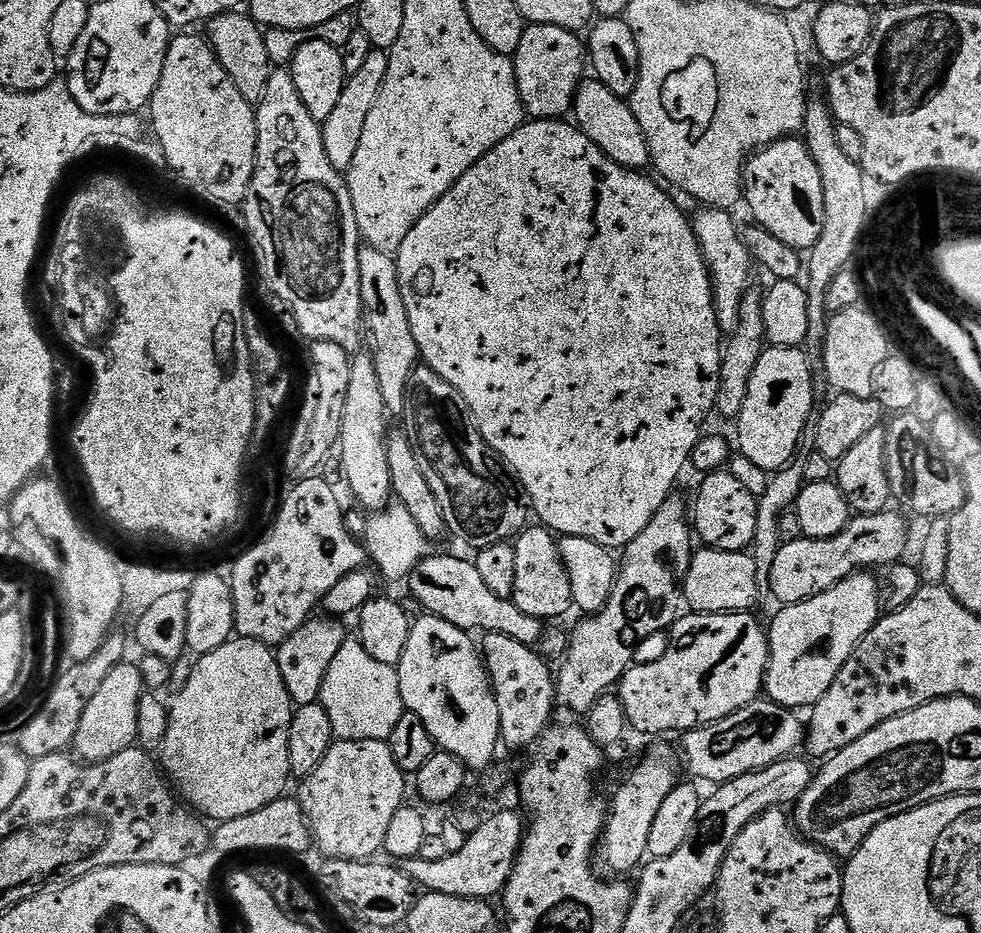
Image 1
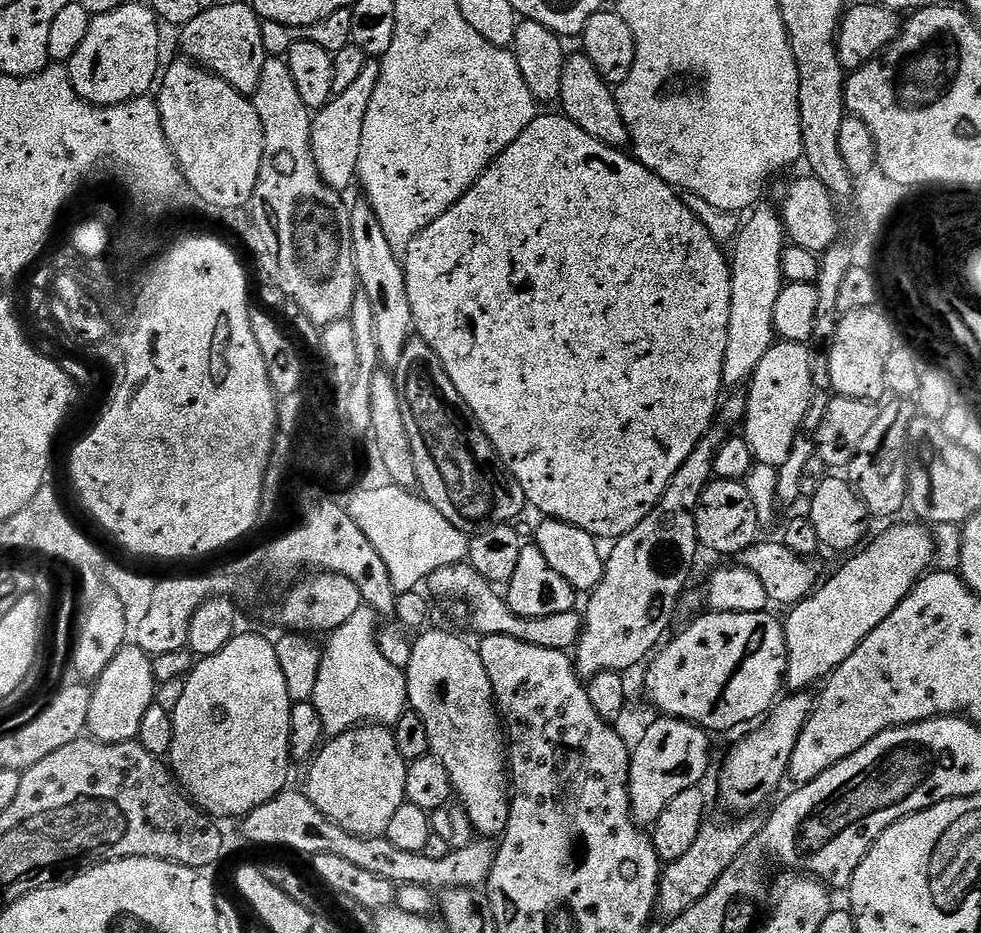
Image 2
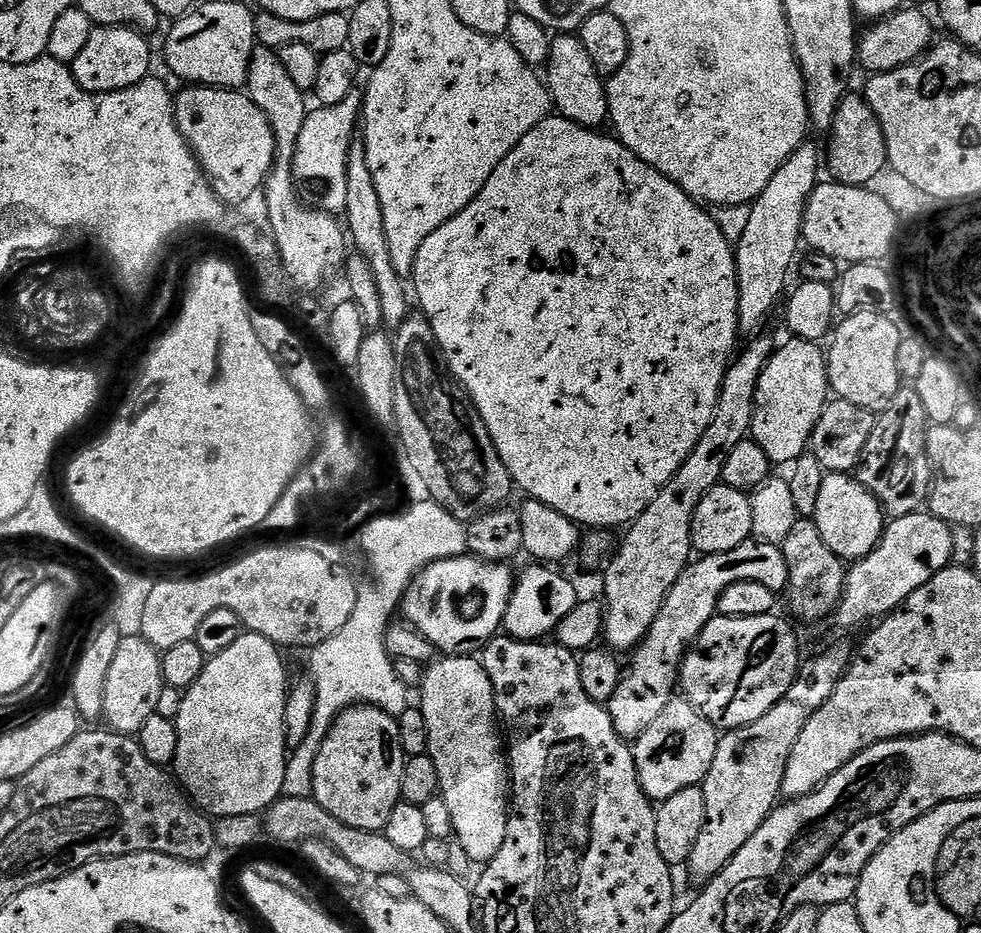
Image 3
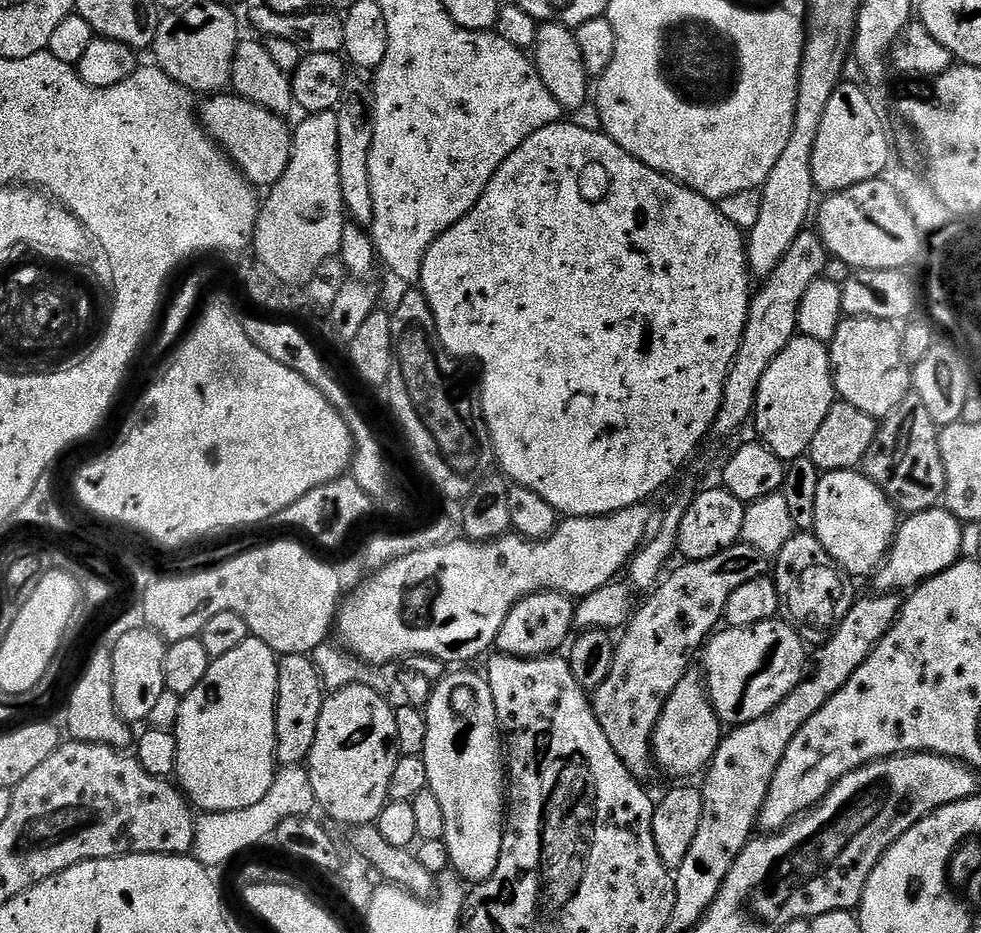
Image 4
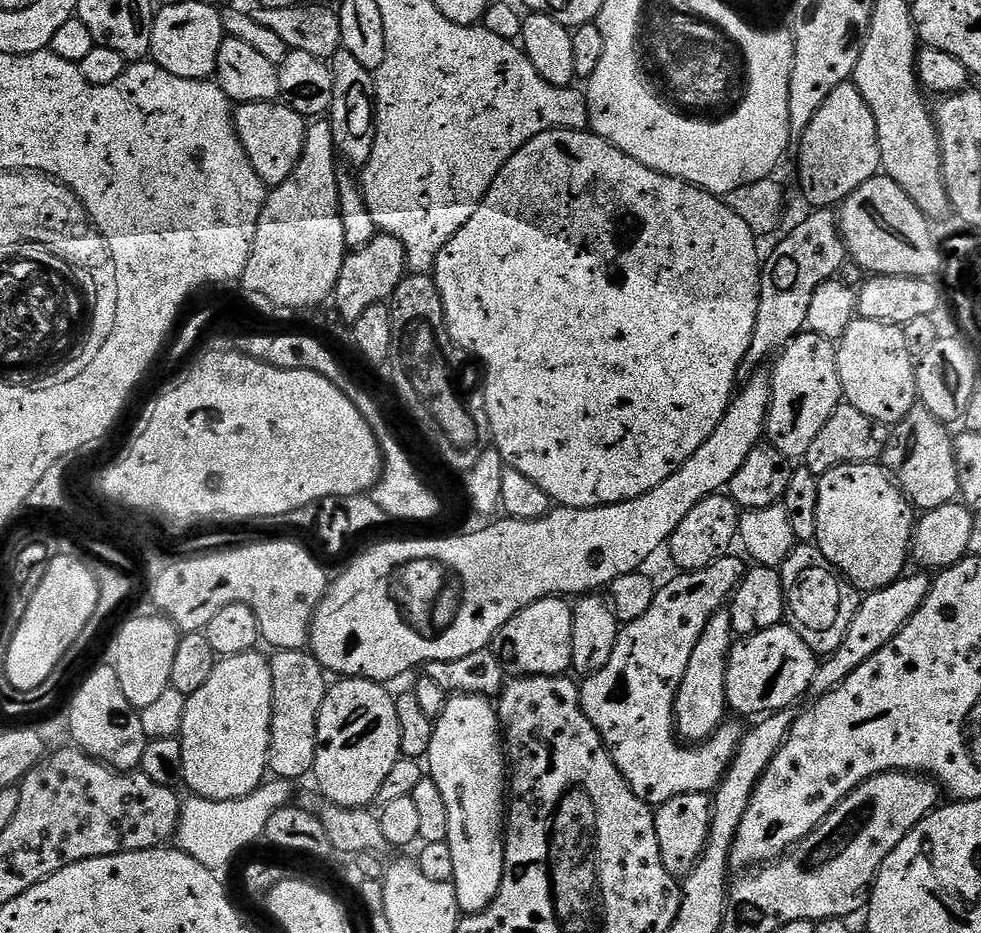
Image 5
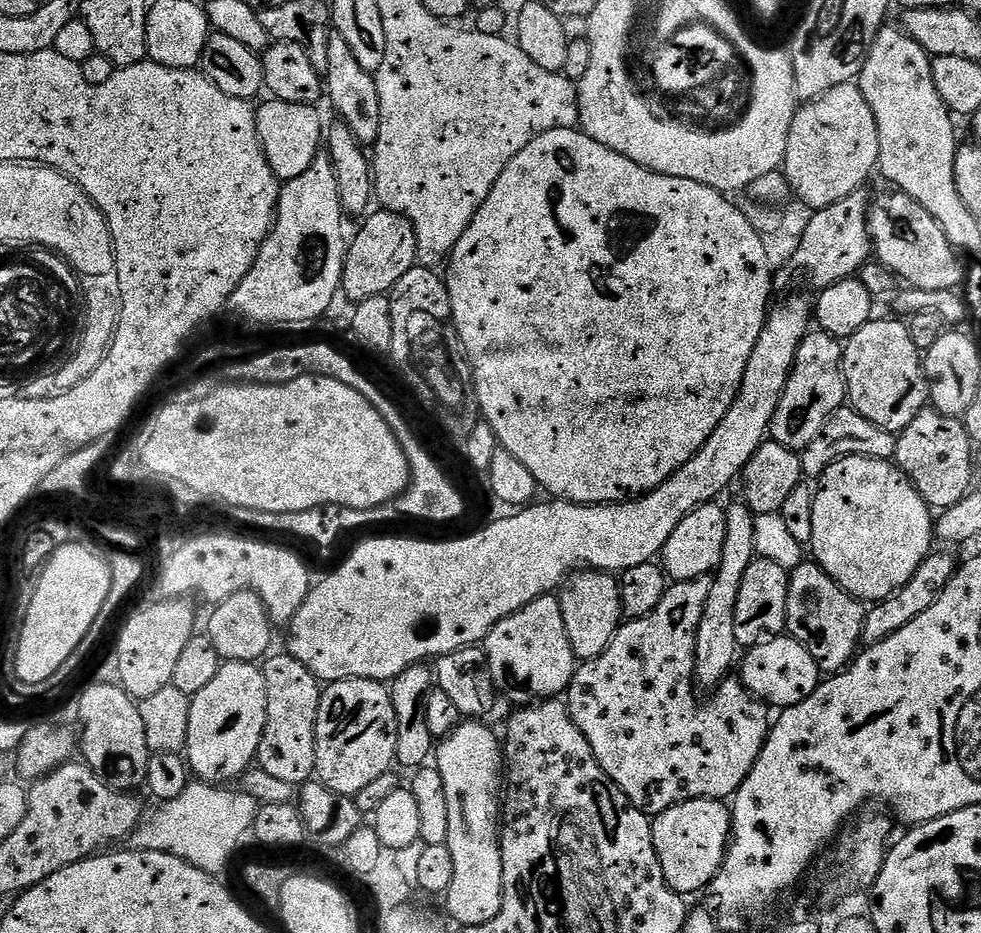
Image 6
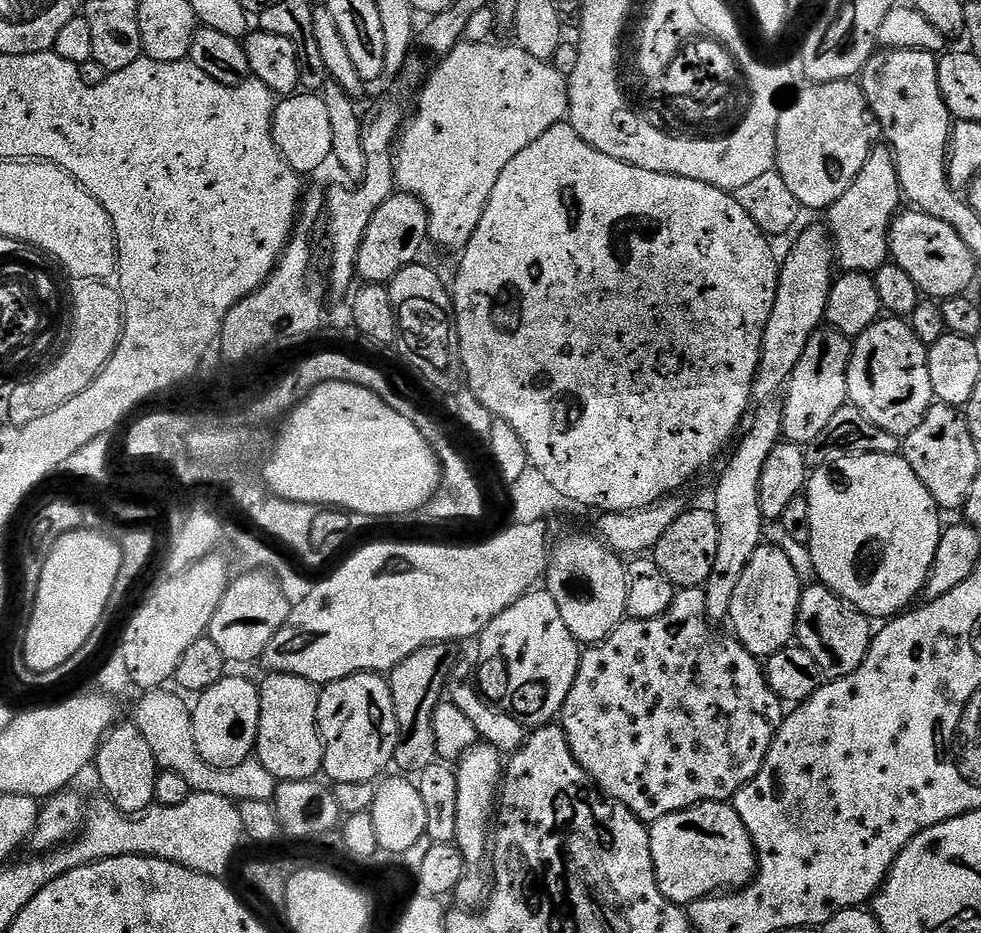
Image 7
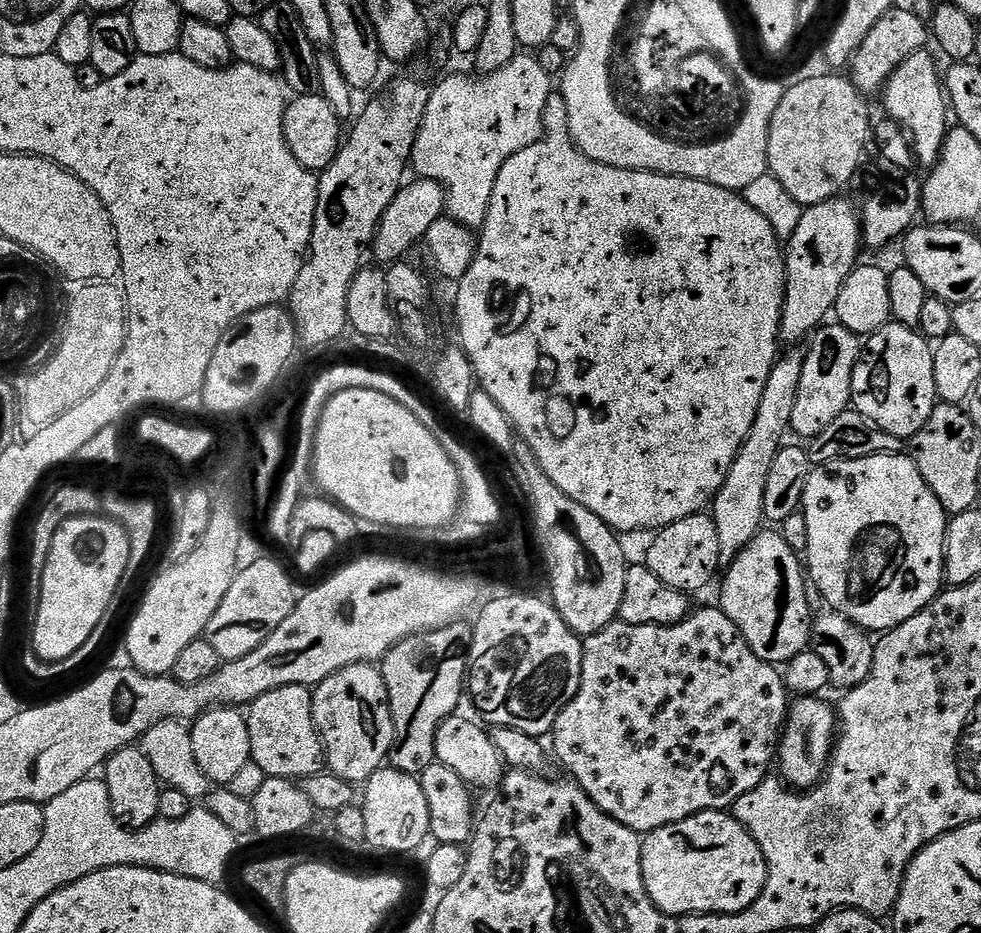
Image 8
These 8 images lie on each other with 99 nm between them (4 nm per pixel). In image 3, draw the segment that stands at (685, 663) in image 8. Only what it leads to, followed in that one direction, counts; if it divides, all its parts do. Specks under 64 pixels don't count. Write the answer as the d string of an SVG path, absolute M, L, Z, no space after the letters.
M757 538L747 540L742 542L742 546L734 546L734 550L693 559L678 582L670 586L670 594L666 594L662 610L658 610L658 616L654 618L654 624L644 636L644 641L636 645L631 653L632 661L623 669L618 688L606 705L614 730L623 740L635 741L646 726L650 726L650 722L662 714L662 709L673 699L680 663L684 661L698 633L717 615L716 607L721 594L726 586L734 586L734 582L743 580L757 580L766 586L766 590L783 593L788 587L788 567L783 547Z

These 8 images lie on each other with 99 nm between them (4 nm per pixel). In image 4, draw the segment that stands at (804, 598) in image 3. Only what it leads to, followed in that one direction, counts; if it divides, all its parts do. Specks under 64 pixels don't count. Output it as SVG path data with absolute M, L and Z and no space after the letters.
M796 530L774 557L774 579L787 619L808 646L819 646L832 635L842 618L850 614L850 606L858 599L853 577L837 566L834 558L818 542L811 531Z

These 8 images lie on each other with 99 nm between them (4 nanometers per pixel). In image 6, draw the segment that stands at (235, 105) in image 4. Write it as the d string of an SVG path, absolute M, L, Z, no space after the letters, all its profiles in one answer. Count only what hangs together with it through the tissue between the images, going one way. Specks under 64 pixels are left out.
M275 98L269 101L269 104L256 108L256 132L260 136L260 147L264 149L272 173L277 180L287 182L310 170L317 156L321 155L326 131L324 132L324 124L313 105L291 104Z

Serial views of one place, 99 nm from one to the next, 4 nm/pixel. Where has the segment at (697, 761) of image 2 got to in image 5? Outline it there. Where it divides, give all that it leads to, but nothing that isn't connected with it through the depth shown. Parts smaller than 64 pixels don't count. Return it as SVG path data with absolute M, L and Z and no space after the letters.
M728 610L716 612L706 622L706 630L698 638L698 646L694 646L694 654L690 654L690 662L686 665L686 674L682 674L682 686L678 686L674 714L676 715L676 734L681 741L695 746L709 740L725 723L730 709L726 698L726 670L728 655L732 653L734 633L732 631L732 613Z

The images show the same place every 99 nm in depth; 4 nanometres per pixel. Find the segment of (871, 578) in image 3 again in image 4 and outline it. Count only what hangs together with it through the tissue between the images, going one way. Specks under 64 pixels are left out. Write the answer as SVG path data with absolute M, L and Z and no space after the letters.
M927 508L925 512L911 513L905 520L908 521L905 524L903 521L897 527L892 547L889 548L883 564L874 573L877 593L892 594L900 590L896 588L911 590L932 576L942 574L942 570L961 559L962 521L954 514L950 514L947 508Z

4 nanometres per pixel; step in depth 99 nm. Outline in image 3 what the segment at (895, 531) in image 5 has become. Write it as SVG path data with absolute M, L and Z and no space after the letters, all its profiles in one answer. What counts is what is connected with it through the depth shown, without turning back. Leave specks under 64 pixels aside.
M848 474L825 475L818 492L814 519L818 534L822 534L822 542L826 542L826 546L830 546L830 550L834 550L834 554L845 562L855 562L870 554L886 527L886 513L874 498L874 494L866 491Z

